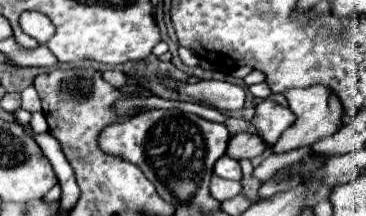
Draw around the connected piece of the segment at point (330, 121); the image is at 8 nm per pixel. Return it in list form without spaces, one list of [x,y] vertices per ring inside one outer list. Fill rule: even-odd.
[[[310,85],[304,89],[298,89],[298,87],[286,89],[284,97],[288,99],[288,107],[292,109],[292,113],[296,113],[298,119],[296,119],[296,125],[292,125],[292,129],[288,129],[288,133],[284,133],[284,137],[280,137],[280,141],[274,145],[274,153],[288,151],[288,149],[302,147],[302,145],[314,145],[318,139],[334,135],[342,127],[342,115],[344,115],[342,101],[326,85]]]

